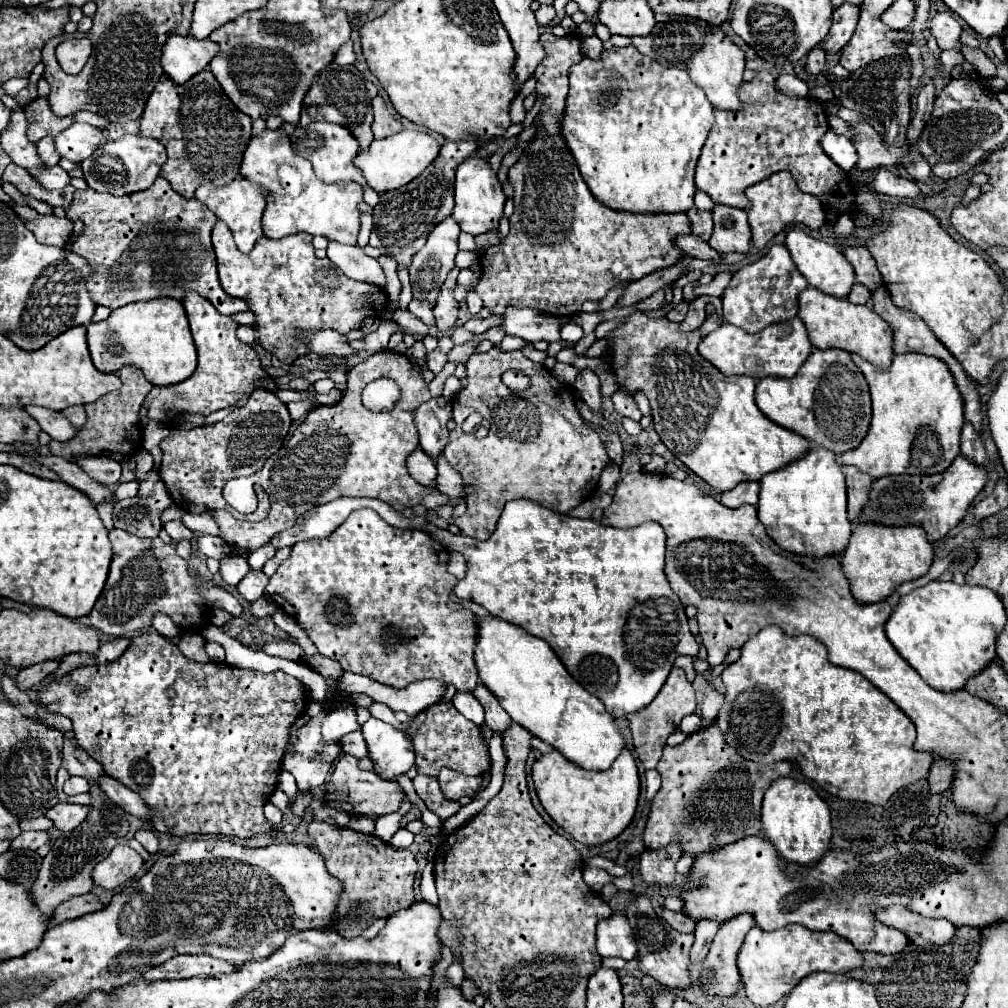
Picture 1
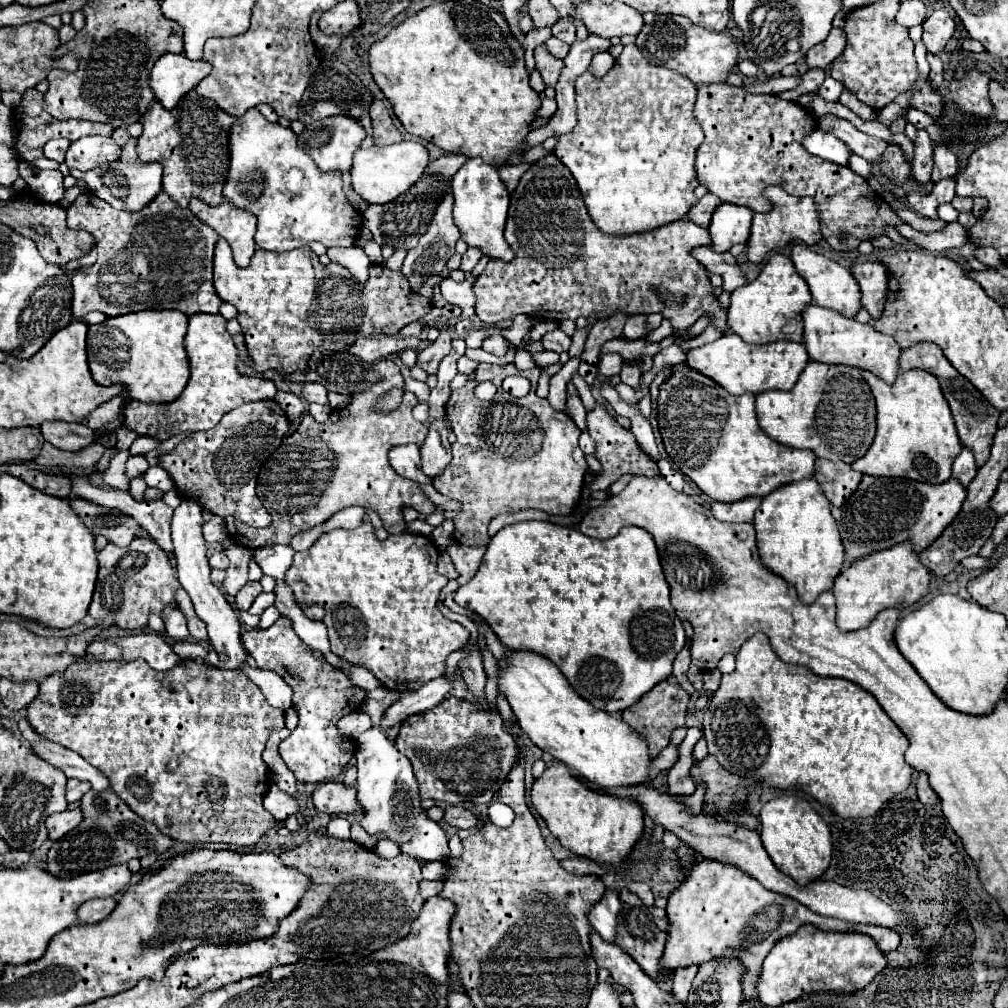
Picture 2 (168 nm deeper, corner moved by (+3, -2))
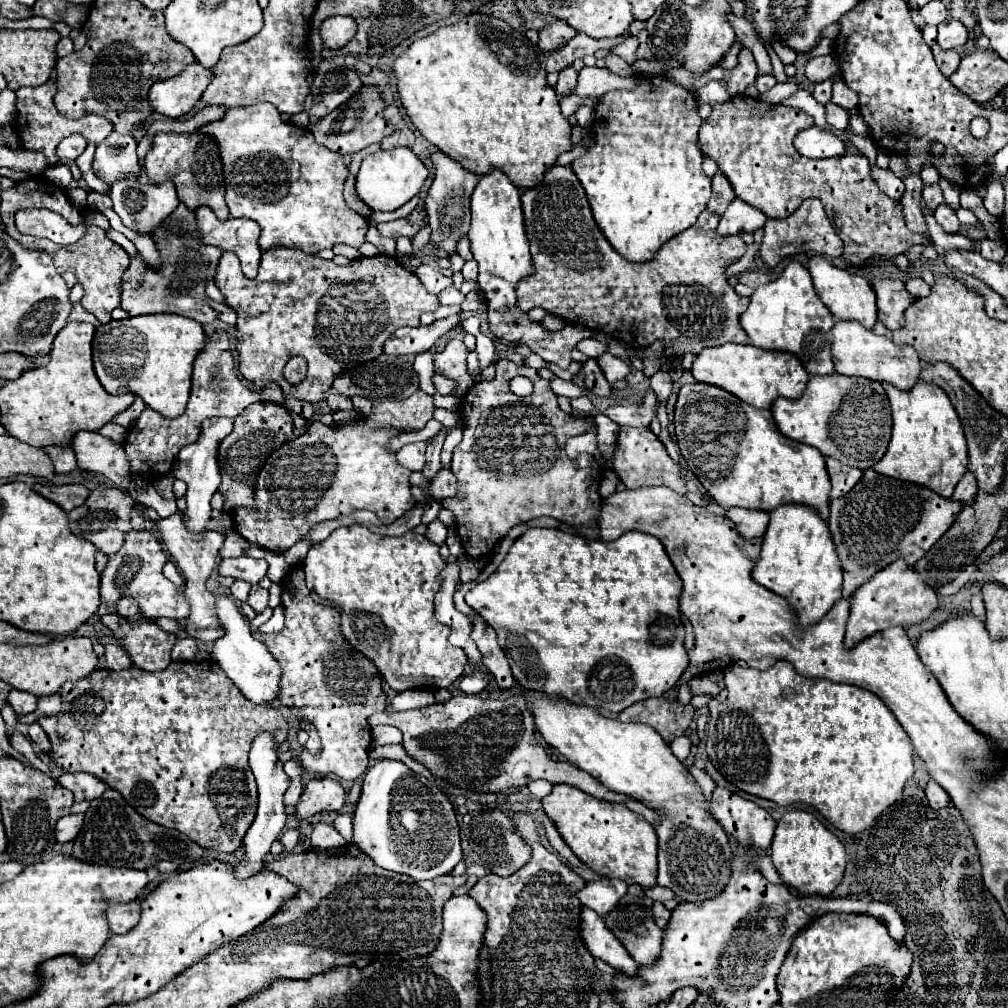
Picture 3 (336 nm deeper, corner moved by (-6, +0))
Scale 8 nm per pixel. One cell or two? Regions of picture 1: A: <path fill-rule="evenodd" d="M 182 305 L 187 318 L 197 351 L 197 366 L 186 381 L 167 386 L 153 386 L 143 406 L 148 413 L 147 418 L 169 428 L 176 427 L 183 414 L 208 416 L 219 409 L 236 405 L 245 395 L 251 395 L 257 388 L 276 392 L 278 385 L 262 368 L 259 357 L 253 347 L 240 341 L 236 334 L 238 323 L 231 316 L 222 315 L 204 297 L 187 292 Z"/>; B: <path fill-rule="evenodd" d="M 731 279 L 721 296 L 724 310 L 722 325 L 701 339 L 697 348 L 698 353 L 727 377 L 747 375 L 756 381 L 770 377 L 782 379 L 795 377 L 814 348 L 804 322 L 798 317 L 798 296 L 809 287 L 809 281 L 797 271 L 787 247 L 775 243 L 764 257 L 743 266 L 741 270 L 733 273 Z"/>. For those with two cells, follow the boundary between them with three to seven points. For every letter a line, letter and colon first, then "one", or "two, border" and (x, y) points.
A: one
B: two, border (797, 316), (771, 324), (754, 333), (746, 332), (735, 324), (723, 321)

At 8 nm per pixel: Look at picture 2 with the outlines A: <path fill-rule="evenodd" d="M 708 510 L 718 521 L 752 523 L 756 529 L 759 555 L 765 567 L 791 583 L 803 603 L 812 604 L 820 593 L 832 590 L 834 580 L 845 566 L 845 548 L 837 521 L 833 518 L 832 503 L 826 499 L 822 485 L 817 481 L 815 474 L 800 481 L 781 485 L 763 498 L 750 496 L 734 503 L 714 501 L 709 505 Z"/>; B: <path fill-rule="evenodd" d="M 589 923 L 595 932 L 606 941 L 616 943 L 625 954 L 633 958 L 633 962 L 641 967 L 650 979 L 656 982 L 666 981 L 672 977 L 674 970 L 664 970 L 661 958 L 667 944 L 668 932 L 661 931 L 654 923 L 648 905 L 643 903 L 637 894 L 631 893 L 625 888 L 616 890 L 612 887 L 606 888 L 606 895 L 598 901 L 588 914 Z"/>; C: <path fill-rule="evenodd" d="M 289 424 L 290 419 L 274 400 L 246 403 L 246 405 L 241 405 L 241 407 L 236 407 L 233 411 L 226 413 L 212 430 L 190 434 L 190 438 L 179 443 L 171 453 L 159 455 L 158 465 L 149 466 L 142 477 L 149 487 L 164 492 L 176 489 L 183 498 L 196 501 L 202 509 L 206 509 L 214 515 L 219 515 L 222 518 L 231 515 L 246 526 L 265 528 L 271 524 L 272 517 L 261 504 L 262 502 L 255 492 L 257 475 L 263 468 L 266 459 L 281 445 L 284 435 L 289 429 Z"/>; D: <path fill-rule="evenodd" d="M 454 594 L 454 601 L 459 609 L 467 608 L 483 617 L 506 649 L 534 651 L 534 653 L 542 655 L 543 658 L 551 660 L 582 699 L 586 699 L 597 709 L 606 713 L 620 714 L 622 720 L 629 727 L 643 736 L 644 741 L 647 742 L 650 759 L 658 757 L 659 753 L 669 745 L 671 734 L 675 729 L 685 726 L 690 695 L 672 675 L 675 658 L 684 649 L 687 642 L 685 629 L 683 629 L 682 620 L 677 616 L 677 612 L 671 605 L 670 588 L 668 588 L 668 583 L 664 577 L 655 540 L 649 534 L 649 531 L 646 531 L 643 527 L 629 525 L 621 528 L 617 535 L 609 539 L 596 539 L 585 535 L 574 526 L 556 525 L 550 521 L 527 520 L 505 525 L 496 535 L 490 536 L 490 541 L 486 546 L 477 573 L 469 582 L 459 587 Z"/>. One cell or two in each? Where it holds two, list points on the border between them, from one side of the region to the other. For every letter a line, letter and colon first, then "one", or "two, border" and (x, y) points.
A: two, border (761, 498), (753, 513), (752, 522)
B: two, border (618, 890), (620, 909), (617, 916), (615, 942)
C: two, border (157, 466), (160, 466), (168, 474), (176, 488)
D: two, border (671, 675), (658, 682), (620, 714)

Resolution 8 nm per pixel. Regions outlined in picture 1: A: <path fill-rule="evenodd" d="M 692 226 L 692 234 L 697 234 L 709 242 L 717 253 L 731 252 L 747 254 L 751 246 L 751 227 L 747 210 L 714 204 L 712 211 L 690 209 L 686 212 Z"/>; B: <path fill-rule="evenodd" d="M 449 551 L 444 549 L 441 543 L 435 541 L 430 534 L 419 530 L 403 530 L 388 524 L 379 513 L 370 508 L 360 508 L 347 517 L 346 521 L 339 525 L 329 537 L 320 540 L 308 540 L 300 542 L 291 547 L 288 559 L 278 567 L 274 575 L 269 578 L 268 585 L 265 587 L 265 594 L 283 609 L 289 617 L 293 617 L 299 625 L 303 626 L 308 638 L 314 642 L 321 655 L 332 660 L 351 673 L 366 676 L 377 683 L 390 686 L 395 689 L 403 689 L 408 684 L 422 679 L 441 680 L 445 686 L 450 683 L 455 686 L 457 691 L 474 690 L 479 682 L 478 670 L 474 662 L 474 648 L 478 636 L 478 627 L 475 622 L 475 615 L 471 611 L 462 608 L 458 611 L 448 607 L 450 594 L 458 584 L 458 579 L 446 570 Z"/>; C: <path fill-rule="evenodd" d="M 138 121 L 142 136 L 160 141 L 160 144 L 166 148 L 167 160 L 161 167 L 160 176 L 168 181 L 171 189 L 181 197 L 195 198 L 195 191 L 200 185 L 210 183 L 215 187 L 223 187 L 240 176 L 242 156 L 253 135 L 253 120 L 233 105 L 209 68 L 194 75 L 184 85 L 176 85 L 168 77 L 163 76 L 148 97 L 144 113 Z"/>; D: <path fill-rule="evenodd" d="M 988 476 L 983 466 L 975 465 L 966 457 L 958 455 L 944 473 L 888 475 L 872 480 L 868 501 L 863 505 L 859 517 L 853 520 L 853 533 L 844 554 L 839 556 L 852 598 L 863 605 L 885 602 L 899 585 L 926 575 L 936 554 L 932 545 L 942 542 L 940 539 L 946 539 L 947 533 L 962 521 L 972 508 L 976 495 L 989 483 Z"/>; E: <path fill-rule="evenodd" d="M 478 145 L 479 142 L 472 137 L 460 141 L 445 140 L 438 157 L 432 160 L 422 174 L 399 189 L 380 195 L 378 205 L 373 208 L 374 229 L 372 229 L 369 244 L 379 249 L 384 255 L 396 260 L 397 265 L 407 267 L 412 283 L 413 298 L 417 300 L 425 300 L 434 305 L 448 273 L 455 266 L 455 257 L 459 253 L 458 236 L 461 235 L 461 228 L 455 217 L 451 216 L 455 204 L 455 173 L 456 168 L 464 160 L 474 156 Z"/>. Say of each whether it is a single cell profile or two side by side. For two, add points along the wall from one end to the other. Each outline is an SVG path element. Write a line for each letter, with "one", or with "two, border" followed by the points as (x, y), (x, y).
A: two, border (711, 211), (712, 231), (708, 239), (709, 241)
B: one
C: one
D: two, border (853, 524), (877, 523), (889, 527), (916, 525), (924, 531), (927, 540), (932, 544)
E: two, border (450, 216), (446, 216), (427, 235), (425, 243), (411, 257), (407, 268)

